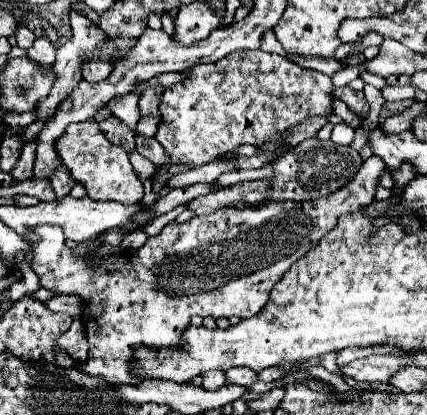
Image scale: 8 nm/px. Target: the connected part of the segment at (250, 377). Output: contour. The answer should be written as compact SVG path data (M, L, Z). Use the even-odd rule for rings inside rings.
M232 368L226 372L226 380L232 384L250 386L250 384L258 382L258 374L254 370L248 370L248 368Z

